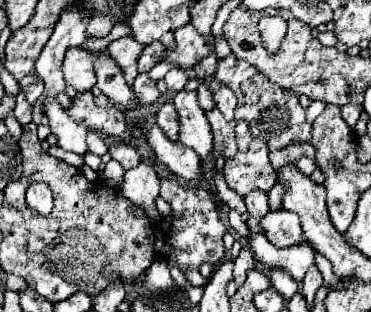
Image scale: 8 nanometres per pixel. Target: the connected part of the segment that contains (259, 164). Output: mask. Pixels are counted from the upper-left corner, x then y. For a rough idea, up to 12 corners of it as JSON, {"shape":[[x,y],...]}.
{"shape":[[238,121],[236,155],[224,165],[240,197],[268,193],[276,171],[266,141]]}

